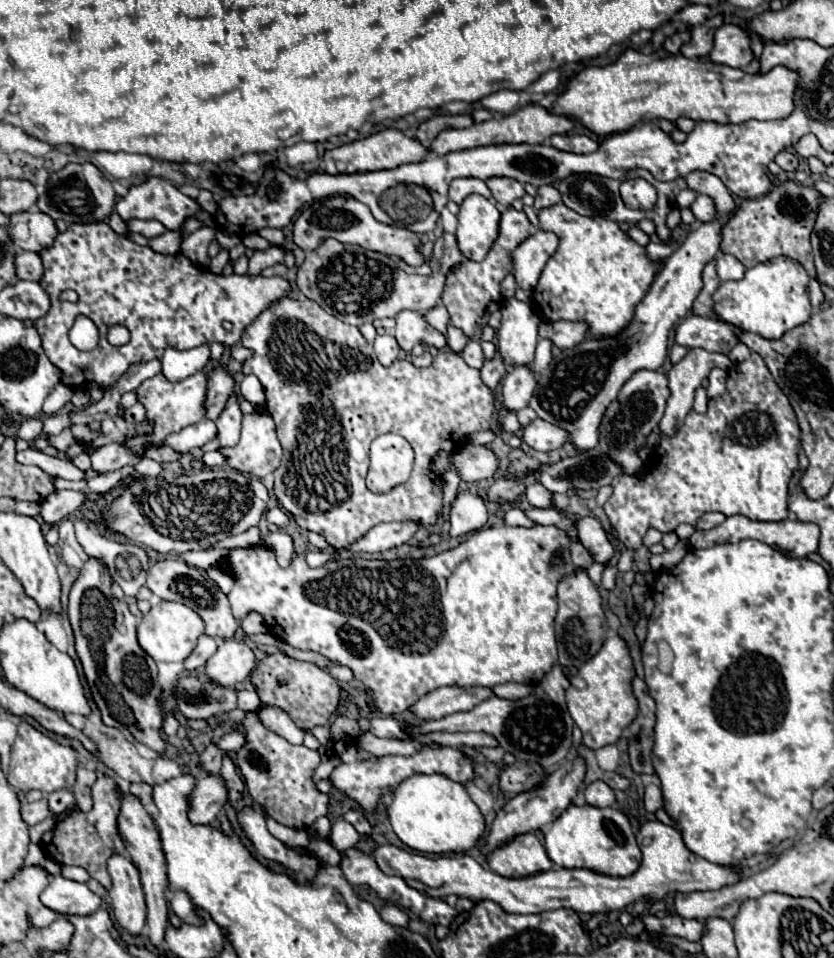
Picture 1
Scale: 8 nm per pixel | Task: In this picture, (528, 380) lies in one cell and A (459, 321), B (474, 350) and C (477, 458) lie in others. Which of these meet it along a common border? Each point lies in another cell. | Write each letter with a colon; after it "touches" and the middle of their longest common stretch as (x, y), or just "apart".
A: apart
B: apart
C: apart

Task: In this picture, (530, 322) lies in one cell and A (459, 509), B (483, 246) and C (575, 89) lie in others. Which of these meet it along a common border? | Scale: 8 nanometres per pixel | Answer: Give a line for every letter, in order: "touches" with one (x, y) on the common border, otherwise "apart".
A: apart
B: apart
C: apart

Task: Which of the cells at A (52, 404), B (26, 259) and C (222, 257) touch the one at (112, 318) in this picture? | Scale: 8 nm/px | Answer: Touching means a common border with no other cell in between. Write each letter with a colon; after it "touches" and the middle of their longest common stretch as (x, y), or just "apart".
A: touches (67, 385)
B: touches (42, 266)
C: touches (214, 272)

